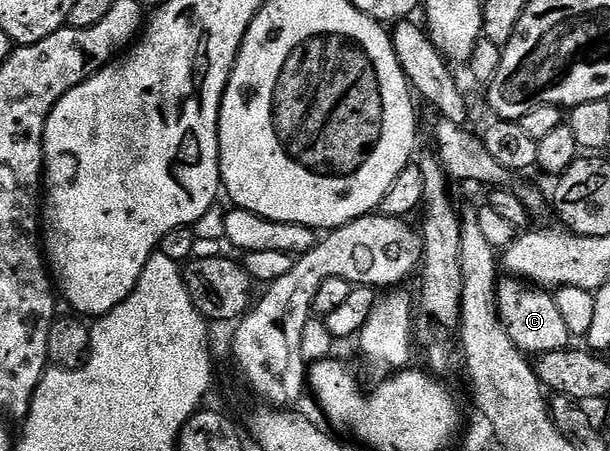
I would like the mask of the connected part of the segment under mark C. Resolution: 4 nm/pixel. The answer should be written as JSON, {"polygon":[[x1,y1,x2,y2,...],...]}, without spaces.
{"polygon":[[503,278,500,279,495,291,495,300,499,303,499,317,509,334,509,338,513,338,517,350,521,350,524,356,534,358,541,354,559,352,572,343,573,338,565,326,565,321,561,319,560,312,557,311,557,302,550,291,539,286,532,286,518,278]]}

